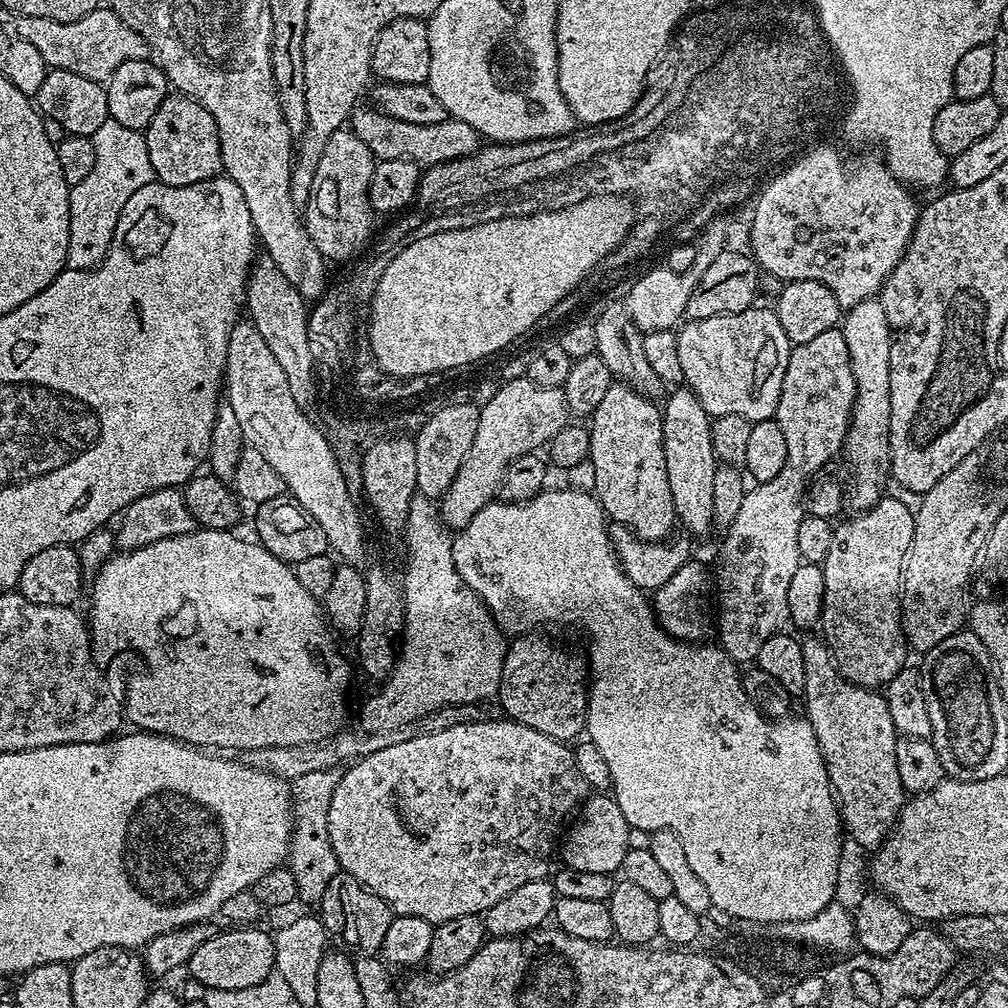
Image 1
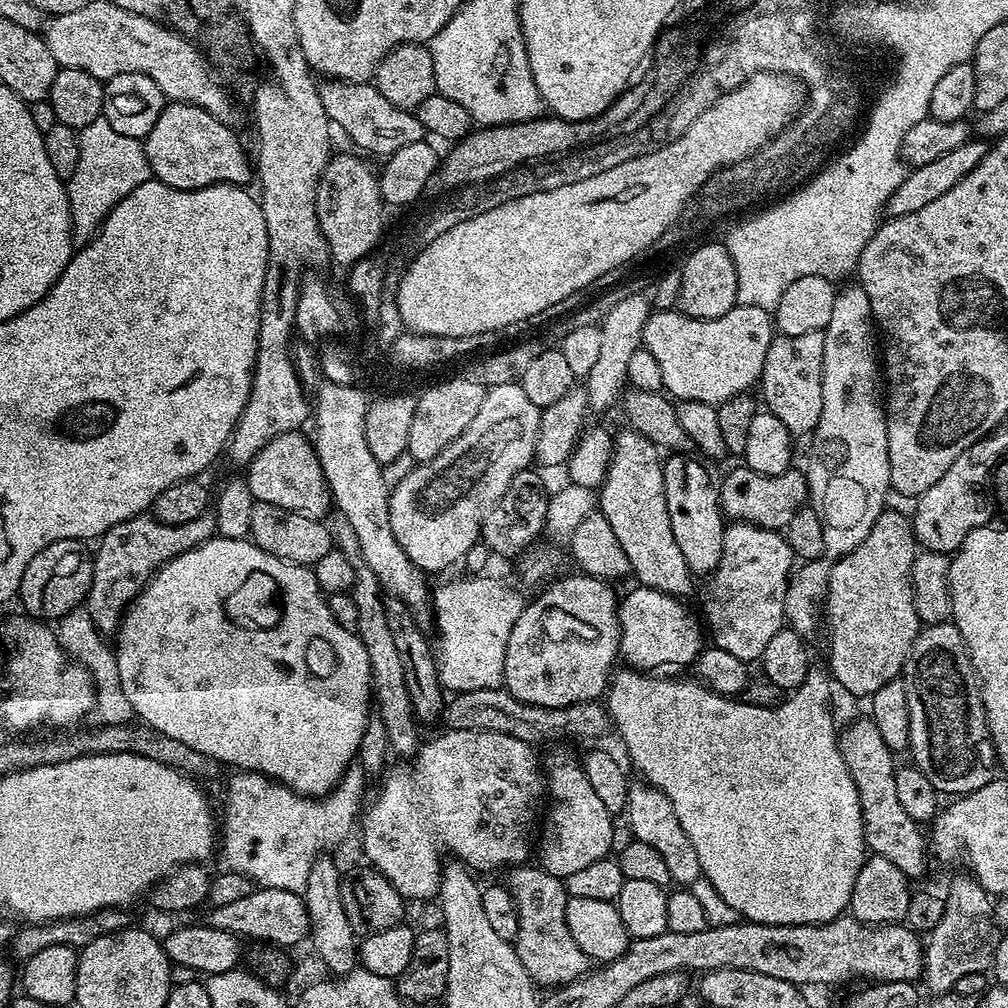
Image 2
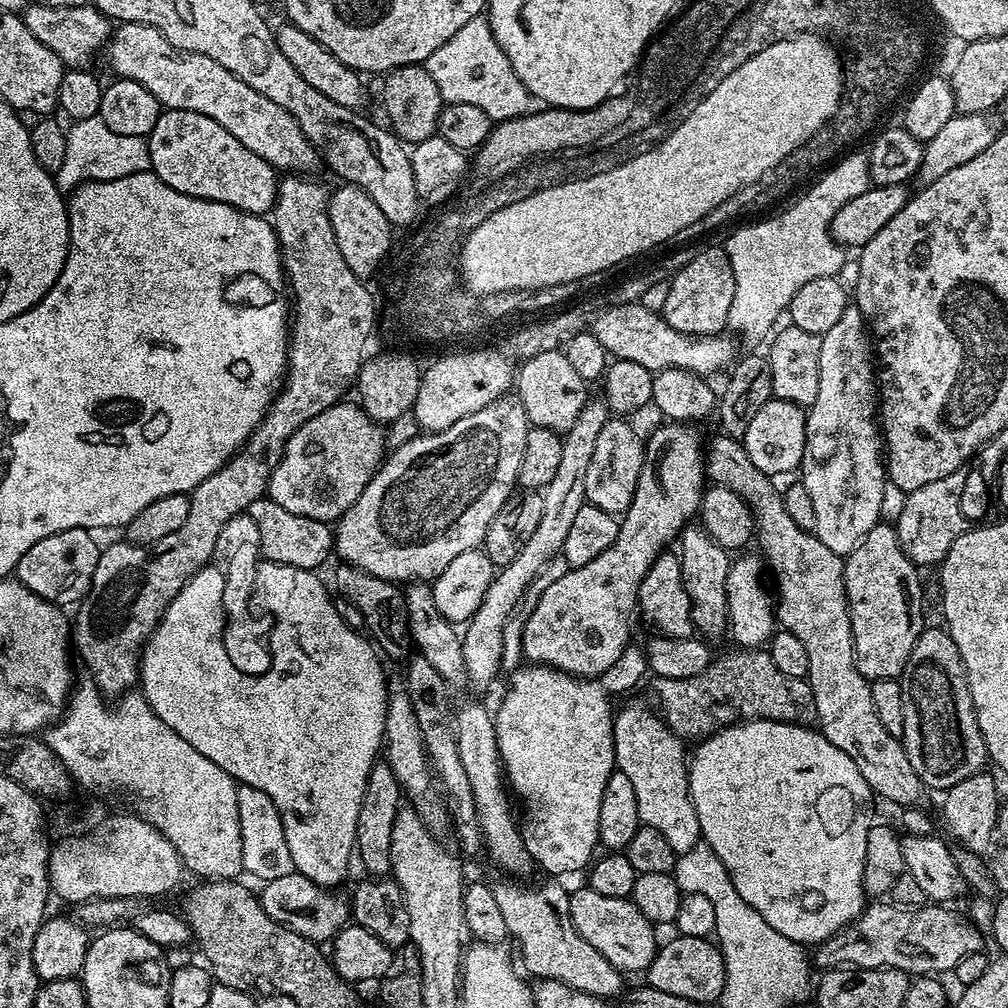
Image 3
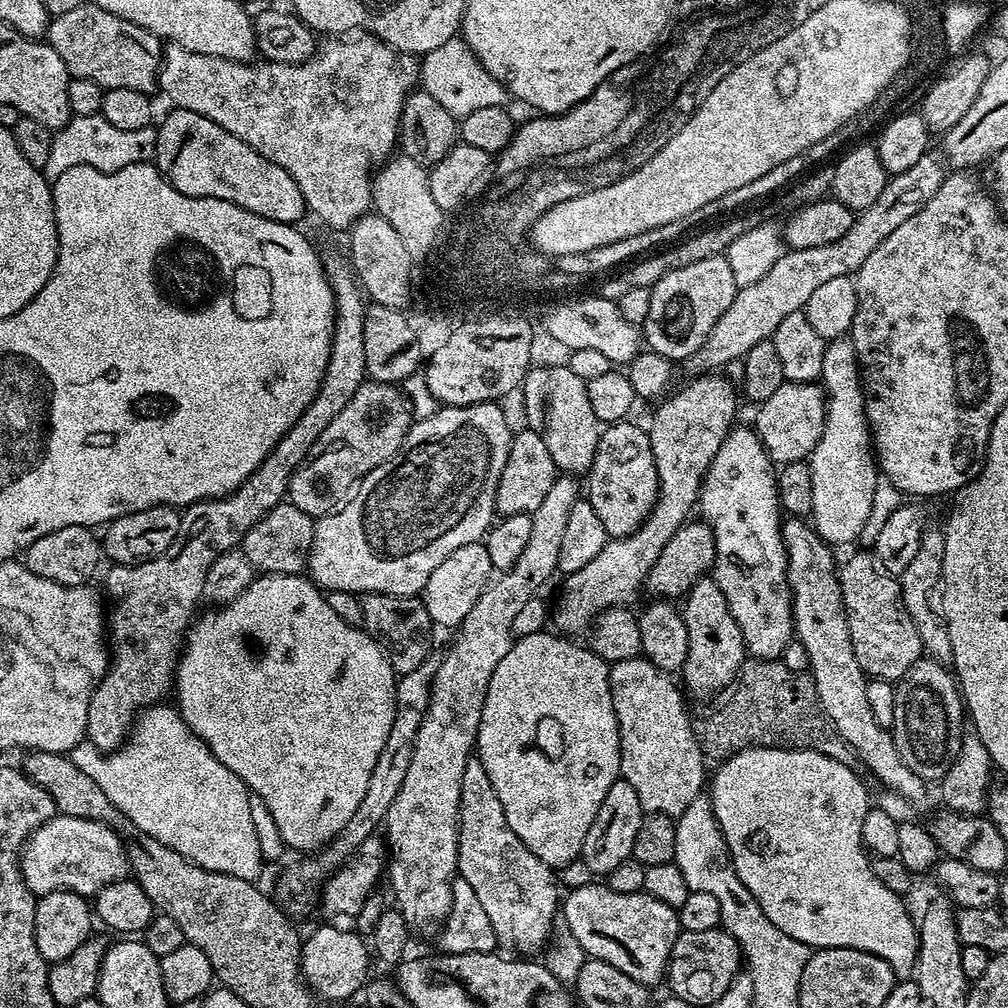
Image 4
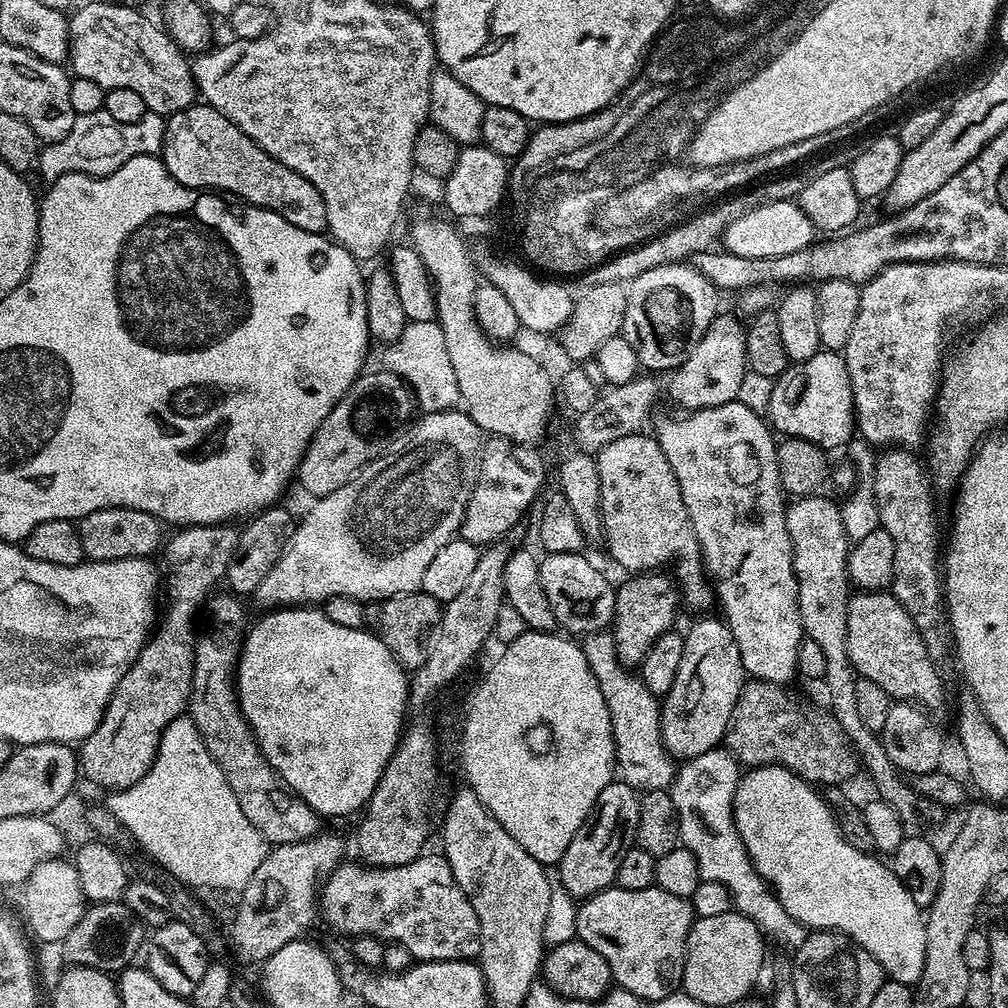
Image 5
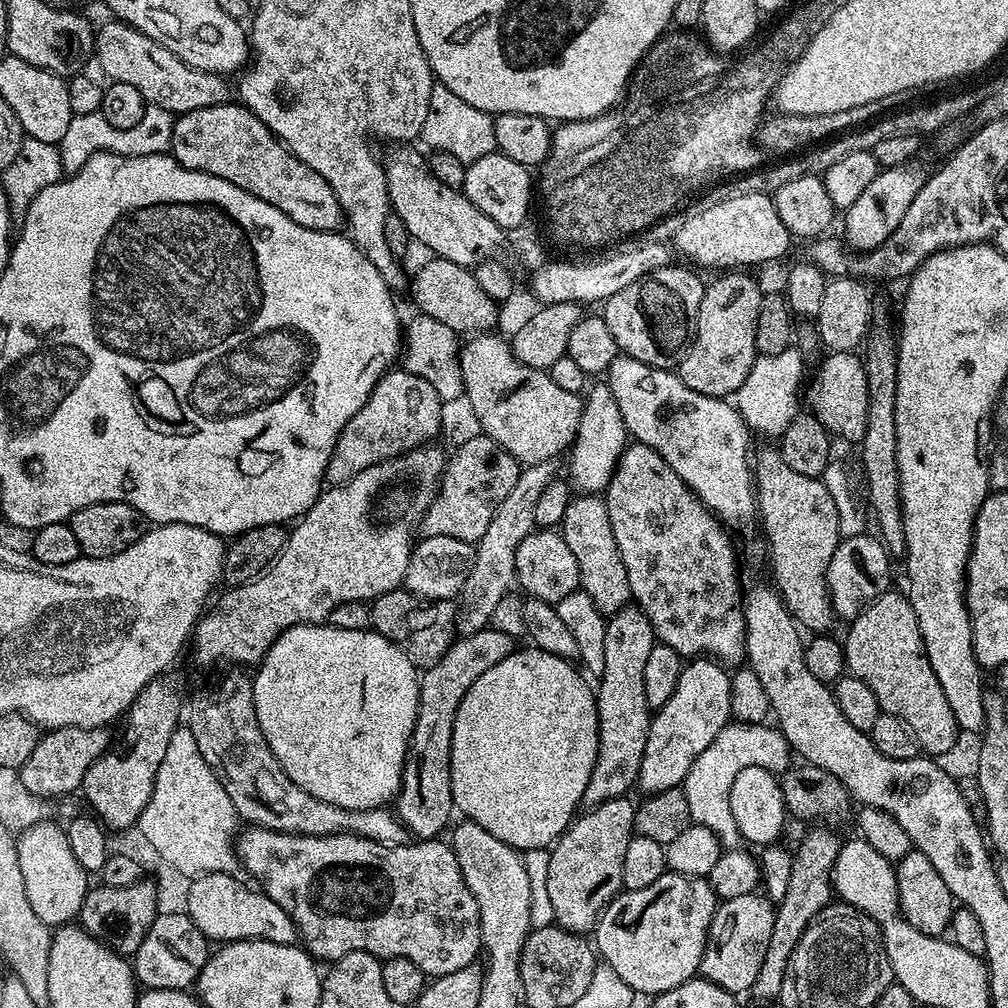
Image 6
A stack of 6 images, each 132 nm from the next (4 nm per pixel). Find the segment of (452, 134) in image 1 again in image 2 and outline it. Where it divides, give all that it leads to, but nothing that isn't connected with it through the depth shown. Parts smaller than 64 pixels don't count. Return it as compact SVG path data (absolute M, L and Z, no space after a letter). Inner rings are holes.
M329 79L323 83L319 85L320 97L329 121L335 127L337 124L361 148L361 153L373 152L379 158L387 158L402 150L402 146L425 139L424 127L422 122L418 122L415 111L399 108L382 98L375 83L352 84L348 80Z

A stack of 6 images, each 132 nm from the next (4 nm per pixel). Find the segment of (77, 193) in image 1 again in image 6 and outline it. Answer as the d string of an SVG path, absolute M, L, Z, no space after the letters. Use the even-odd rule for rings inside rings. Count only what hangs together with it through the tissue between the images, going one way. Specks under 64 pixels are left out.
M153 104L145 107L142 119L135 126L130 126L130 130L112 128L110 122L106 122L106 118L100 111L85 116L73 116L70 127L66 129L66 134L62 134L58 145L62 166L65 173L74 173L95 152L113 152L119 156L149 156L150 154L171 153L175 125L176 116L174 113L170 110L162 110L162 106L154 106Z

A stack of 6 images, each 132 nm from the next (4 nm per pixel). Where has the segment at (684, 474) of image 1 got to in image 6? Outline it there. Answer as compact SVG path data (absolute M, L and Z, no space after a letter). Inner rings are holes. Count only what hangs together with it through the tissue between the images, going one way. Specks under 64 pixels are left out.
M692 658L680 669L678 686L674 686L674 694L669 700L655 709L650 730L646 734L646 750L642 754L642 766L638 788L641 793L651 794L670 790L683 785L686 774L690 774L690 766L694 766L694 758L718 738L718 734L733 719L732 714L732 676L723 663L712 658Z

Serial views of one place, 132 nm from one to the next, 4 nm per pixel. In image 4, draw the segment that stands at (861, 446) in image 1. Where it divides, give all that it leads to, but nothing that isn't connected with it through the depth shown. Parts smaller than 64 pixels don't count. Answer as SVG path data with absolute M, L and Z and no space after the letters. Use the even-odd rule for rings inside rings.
M849 339L827 343L820 377L827 400L827 420L822 437L808 459L814 495L811 519L816 532L829 545L837 546L859 539L862 526L870 514L874 486L880 474L865 417L864 391L860 384L856 352Z

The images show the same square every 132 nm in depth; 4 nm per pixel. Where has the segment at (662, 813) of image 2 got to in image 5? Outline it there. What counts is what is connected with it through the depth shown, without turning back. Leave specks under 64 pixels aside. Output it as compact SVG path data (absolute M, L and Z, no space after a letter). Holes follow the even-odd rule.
M611 631L592 632L583 637L582 647L586 662L590 662L590 670L602 690L602 698L606 698L606 710L610 710L619 779L641 794L671 789L678 764L669 756L662 742L661 701L646 690L635 671L620 663Z

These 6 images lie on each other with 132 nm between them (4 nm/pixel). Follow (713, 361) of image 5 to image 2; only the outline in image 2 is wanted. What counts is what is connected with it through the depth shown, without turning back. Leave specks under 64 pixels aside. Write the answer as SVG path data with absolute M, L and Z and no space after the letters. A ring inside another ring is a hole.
M575 574L576 576L564 576L561 580L556 580L537 600L529 599L525 603L522 614L518 614L518 622L514 622L514 630L510 630L510 642L506 642L506 662L504 663L504 683L503 687L516 699L523 703L532 703L534 706L542 707L570 707L575 703L590 703L599 701L605 695L610 684L610 677L618 664L620 656L620 613L618 611L618 592L611 583L600 580L596 576L586 576Z

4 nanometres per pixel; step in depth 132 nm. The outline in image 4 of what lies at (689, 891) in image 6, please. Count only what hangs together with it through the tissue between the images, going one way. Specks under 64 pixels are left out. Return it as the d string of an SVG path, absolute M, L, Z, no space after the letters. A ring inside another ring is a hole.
M607 883L580 884L572 893L565 895L562 900L562 920L566 929L578 942L578 946L593 960L610 962L622 974L630 974L634 982L655 986L665 979L668 970L668 959L674 942L682 931L677 909L666 906L666 902L658 902L658 898L649 896L647 892L634 894L618 894L608 888Z

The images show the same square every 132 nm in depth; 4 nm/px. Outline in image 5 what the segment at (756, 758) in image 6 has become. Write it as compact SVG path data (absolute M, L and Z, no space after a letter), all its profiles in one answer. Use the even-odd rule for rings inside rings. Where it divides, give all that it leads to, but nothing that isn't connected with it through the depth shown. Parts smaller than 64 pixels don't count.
M711 748L706 754L698 754L698 758L685 760L677 767L670 795L678 814L680 844L694 854L701 880L726 886L732 896L732 908L750 918L761 932L771 934L793 927L794 922L790 914L782 910L778 898L750 862L732 820L732 795L740 785L741 775L741 765L731 752Z

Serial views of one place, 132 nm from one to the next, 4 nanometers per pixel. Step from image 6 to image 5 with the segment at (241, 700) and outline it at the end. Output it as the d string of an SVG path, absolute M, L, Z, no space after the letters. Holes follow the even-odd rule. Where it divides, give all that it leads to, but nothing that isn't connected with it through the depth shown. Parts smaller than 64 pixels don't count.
M213 595L207 601L208 625L205 628L203 625L196 637L192 697L188 700L188 712L194 726L198 726L202 734L202 742L206 742L206 750L210 750L222 774L226 774L226 782L230 782L230 790L234 790L234 798L238 798L242 814L254 822L269 845L302 842L311 836L321 835L322 817L305 800L289 791L268 765L236 700L236 662L240 659L240 648L244 645L246 635L245 625L240 625L244 620L244 604L239 595L227 595Z

